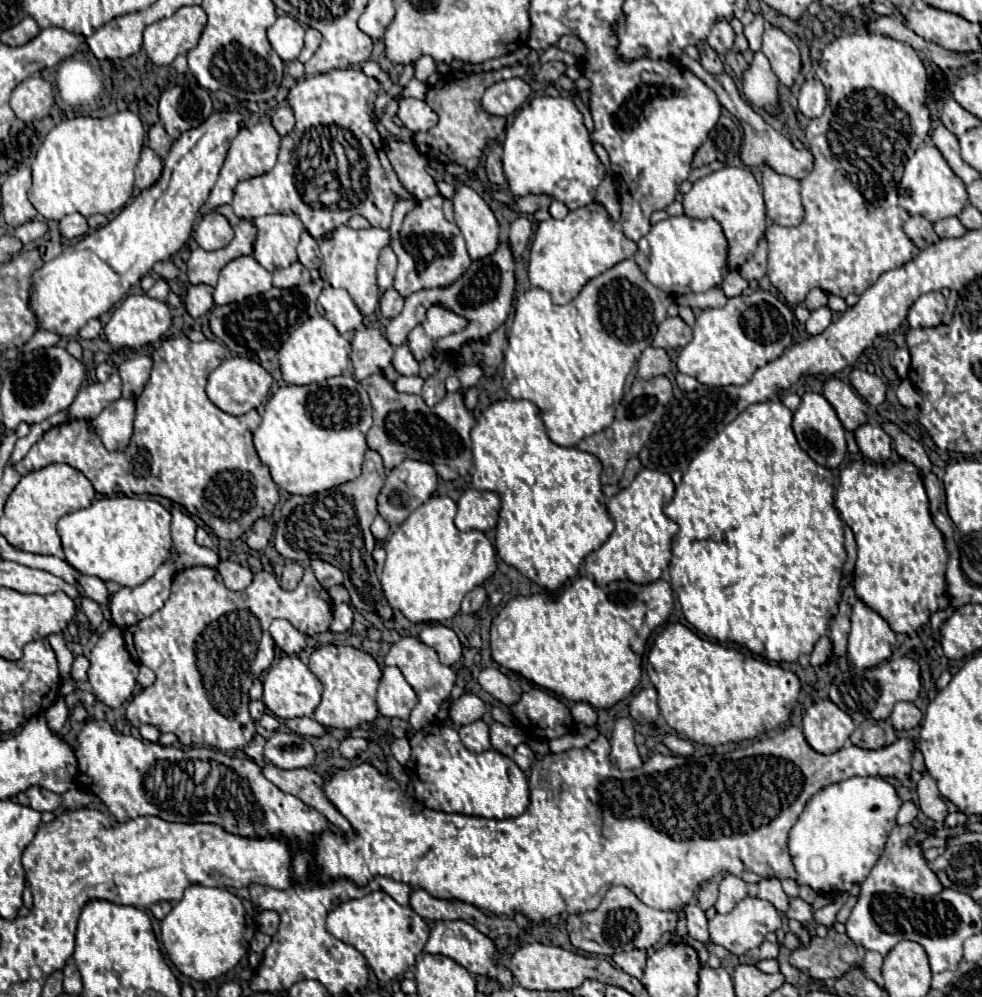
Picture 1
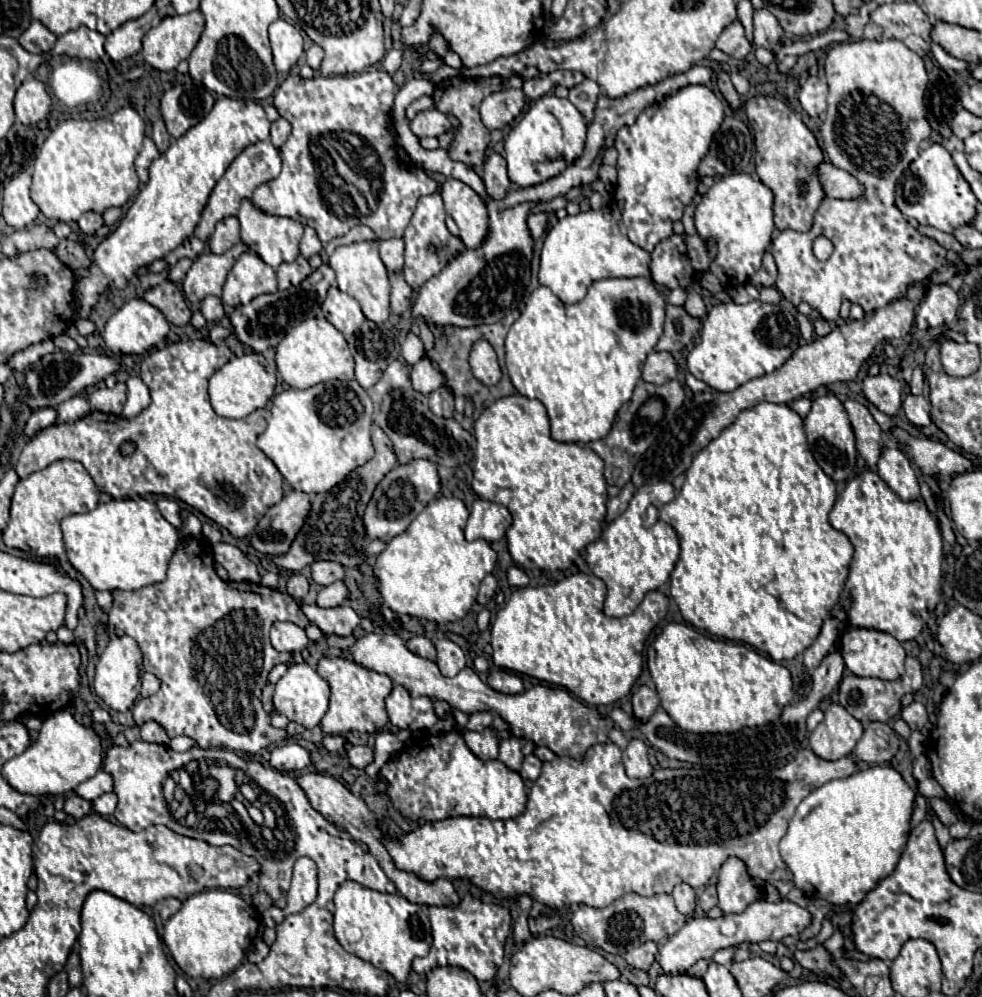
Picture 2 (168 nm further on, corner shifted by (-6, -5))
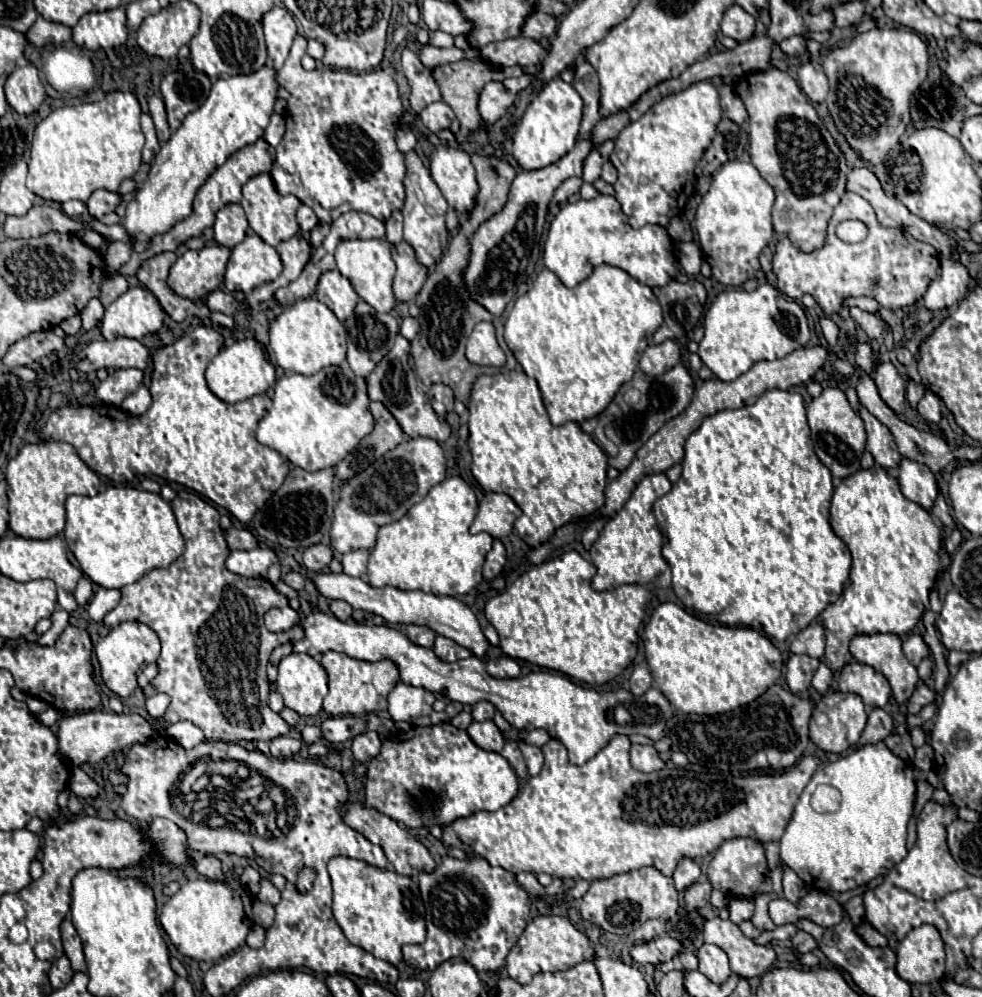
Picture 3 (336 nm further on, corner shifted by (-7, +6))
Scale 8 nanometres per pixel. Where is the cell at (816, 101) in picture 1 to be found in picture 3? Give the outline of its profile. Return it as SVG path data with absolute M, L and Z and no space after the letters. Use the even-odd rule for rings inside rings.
M807 63L799 69L799 85L813 103L823 101L829 93L829 83L819 63Z

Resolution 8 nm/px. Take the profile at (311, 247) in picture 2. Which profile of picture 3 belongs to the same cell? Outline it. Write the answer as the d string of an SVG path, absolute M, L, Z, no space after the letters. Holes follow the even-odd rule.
M301 205L301 207L299 207L299 211L297 211L297 223L299 223L303 235L307 235L307 233L317 225L317 221L319 221L319 219L317 219L317 215L313 213L311 207L307 207L307 205Z

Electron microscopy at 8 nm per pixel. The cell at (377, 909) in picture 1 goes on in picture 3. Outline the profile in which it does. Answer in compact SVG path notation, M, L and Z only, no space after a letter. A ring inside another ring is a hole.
M333 857L327 869L333 883L333 915L353 945L397 965L403 959L403 945L423 943L425 907L419 887L411 877L401 877L395 871L381 871L365 861L349 857Z

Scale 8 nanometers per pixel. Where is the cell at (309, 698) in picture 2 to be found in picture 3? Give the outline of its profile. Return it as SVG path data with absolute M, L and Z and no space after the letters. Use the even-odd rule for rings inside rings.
M291 653L279 663L275 691L283 695L285 705L299 715L317 715L327 695L325 669L305 653Z

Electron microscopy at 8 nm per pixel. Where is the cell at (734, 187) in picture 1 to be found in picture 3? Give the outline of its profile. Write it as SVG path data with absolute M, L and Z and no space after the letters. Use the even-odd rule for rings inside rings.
M731 161L719 167L719 171L713 175L711 187L697 207L695 229L699 233L699 243L707 263L711 265L715 281L739 287L745 279L753 279L761 269L759 253L773 237L773 201L773 187L759 175L753 163Z

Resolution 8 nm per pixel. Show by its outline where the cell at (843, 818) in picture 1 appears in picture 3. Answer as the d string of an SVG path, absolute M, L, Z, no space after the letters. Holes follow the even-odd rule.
M885 743L865 745L851 755L827 763L815 771L809 785L803 789L795 805L791 823L781 837L781 861L789 865L811 889L821 891L851 891L867 885L879 875L887 875L891 867L907 857L907 823L913 815L915 803L915 779L913 769L901 757L893 755ZM817 785L831 785L841 791L841 807L835 813L817 813L811 807L811 795Z

